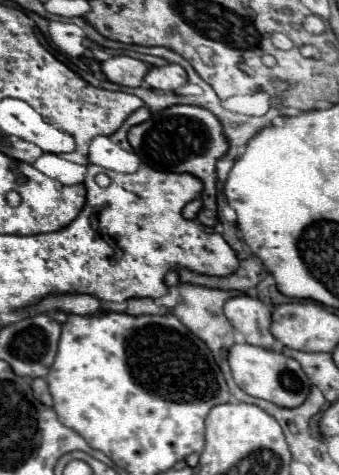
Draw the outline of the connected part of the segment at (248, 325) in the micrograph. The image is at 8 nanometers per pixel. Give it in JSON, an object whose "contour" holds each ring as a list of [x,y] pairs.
{"contour":[[[236,296],[224,304],[224,314],[230,324],[244,334],[246,342],[252,346],[272,348],[274,336],[270,334],[272,310],[268,304],[256,296]]]}

